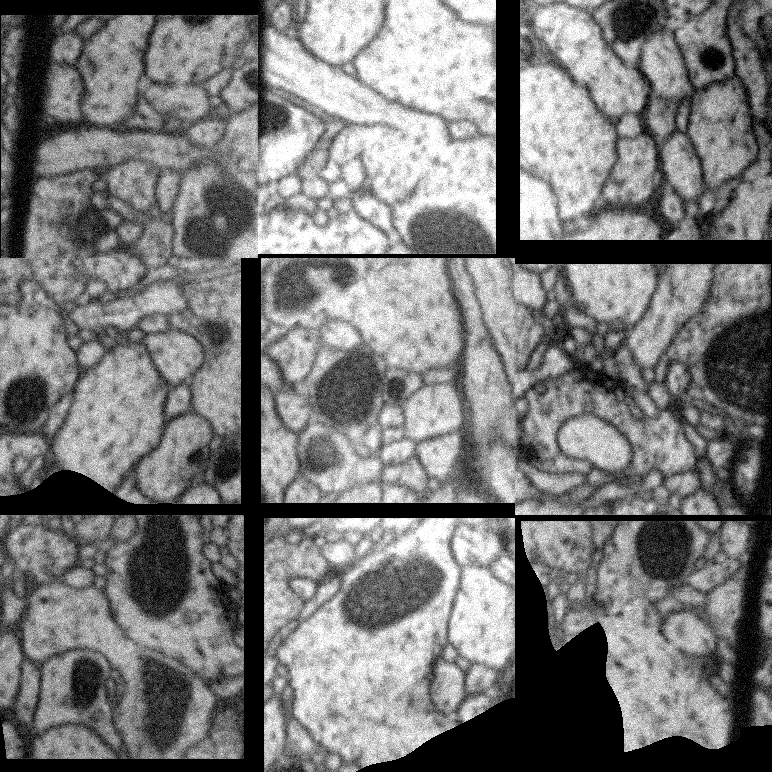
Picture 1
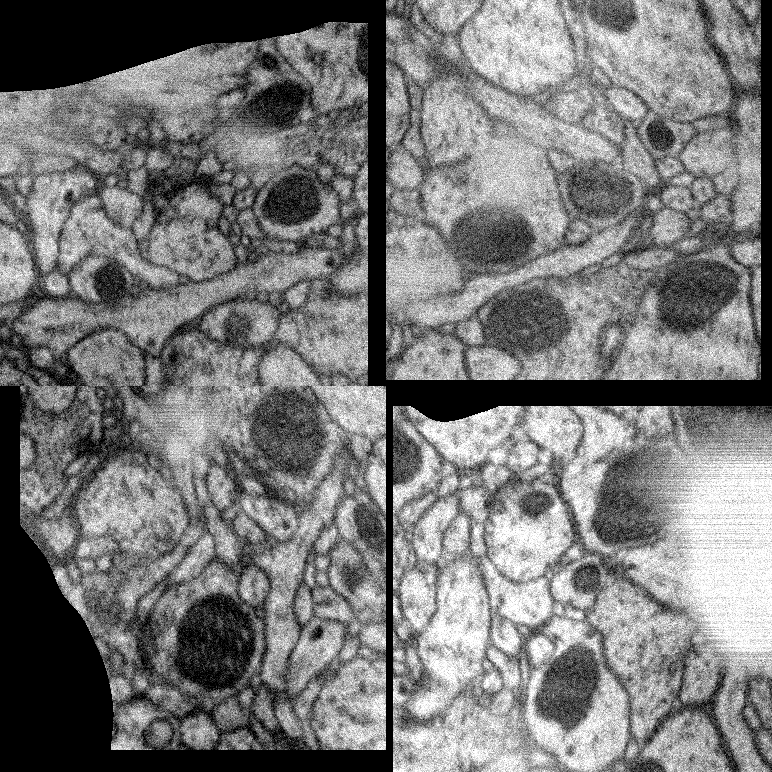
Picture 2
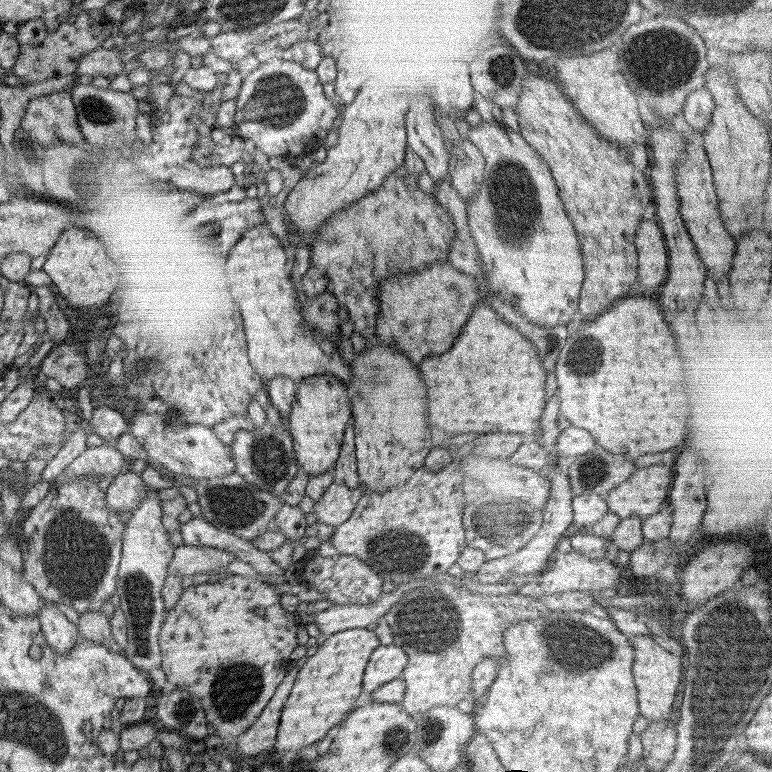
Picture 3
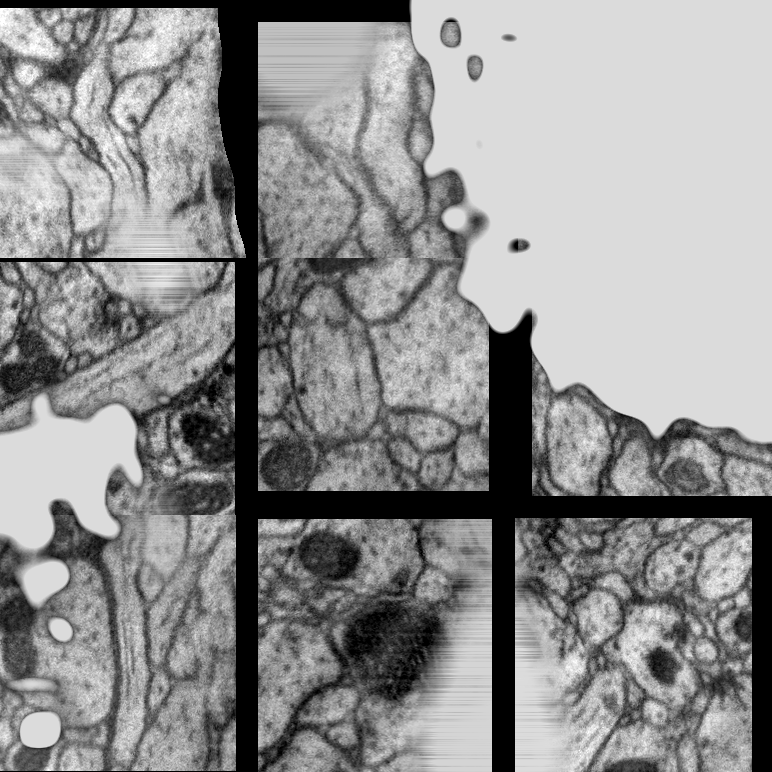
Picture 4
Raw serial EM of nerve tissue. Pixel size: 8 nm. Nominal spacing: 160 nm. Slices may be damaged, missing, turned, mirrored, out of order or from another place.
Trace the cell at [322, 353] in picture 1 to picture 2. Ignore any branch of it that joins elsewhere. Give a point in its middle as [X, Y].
[606, 121]

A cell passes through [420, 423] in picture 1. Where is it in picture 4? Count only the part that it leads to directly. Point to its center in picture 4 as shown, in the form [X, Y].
[79, 766]

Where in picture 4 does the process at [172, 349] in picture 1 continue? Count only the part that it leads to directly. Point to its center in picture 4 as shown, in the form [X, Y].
[334, 703]

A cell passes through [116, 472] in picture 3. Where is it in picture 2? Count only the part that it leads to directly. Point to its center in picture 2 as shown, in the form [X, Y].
[197, 558]

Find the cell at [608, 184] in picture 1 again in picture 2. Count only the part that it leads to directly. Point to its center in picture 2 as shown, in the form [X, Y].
[702, 672]

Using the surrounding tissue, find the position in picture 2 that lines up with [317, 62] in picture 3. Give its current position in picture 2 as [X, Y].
[342, 163]

